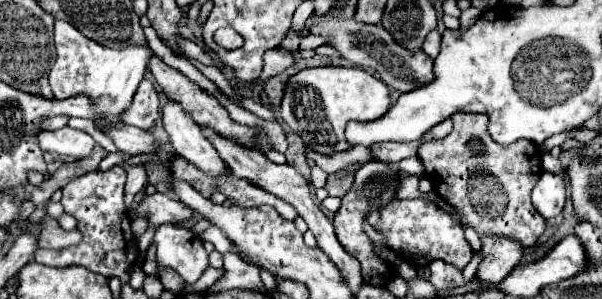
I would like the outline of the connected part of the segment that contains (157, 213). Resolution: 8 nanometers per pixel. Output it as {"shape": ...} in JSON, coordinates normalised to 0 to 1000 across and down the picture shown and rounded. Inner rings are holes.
{"shape":[[[261,642],[254,656],[241,656],[234,689],[224,709],[218,709],[218,729],[228,729],[228,722],[244,722],[248,729],[248,763],[231,796],[231,849],[241,849],[248,816],[251,816],[254,776],[257,776],[257,763],[264,749],[274,749],[274,742],[297,749],[297,742],[317,736],[321,729],[321,702],[314,702],[307,682],[301,682],[294,669],[284,669],[281,656]]]}

